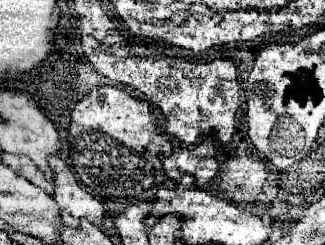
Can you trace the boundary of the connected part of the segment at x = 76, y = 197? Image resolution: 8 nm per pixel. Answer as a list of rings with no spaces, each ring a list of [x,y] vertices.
[[[50,156],[48,158],[50,168],[54,170],[54,200],[60,208],[60,216],[64,224],[78,228],[80,220],[86,218],[88,222],[100,226],[104,220],[104,208],[102,202],[90,196],[76,180],[76,176],[70,172],[70,168],[62,162],[62,158]]]

